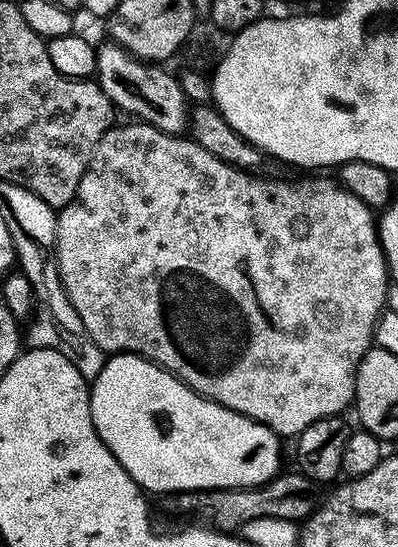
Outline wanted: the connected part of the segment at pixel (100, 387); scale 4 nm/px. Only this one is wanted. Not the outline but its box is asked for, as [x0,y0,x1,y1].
[90,353,281,493]

